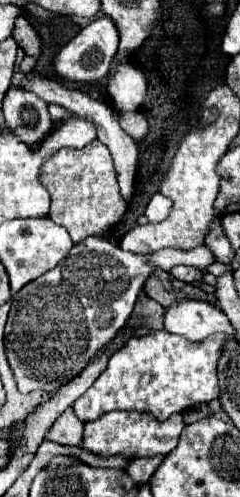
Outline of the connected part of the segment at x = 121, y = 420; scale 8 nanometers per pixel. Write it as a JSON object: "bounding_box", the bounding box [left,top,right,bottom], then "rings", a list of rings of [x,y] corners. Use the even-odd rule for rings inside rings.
{"bounding_box":[83,412,185,458],"rings":[[[109,412],[101,416],[99,420],[85,424],[85,436],[83,436],[83,448],[101,454],[125,454],[129,458],[143,458],[153,454],[167,454],[179,444],[179,436],[185,428],[183,414],[173,414],[169,420],[161,422],[153,418],[151,414],[139,414],[139,412]]]}

